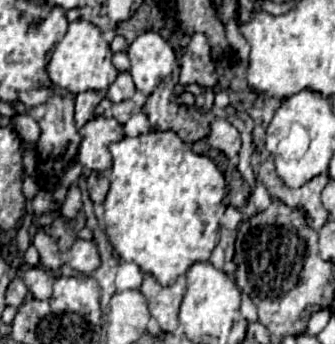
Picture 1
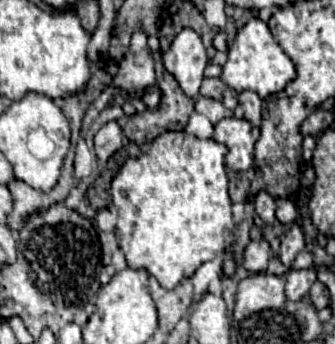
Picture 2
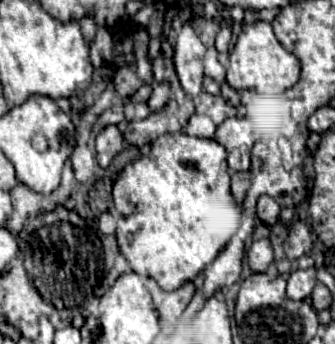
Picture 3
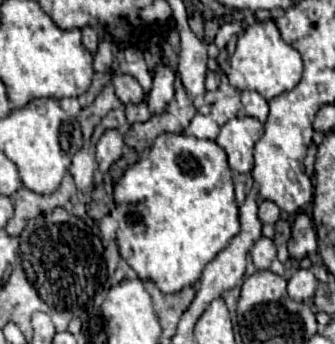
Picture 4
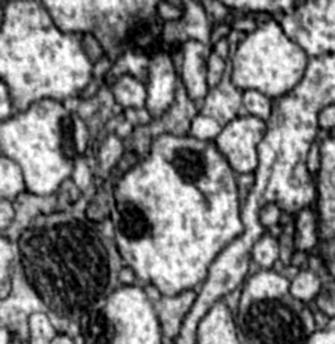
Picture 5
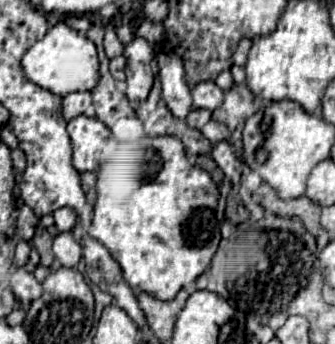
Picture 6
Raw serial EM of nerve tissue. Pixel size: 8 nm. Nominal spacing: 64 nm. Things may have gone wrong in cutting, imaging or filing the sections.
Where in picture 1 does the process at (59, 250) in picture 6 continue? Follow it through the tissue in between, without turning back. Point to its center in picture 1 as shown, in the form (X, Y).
(84, 256)

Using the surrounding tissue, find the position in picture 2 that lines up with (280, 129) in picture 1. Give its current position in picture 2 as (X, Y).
(54, 129)

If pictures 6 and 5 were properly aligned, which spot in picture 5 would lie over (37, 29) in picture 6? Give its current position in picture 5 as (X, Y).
(297, 29)

